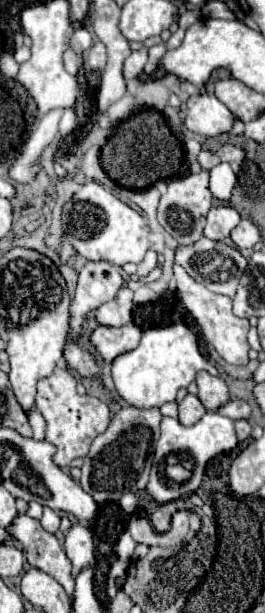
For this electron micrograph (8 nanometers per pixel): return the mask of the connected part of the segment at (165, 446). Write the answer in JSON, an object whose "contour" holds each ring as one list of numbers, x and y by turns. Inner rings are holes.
{"contour":[[209,411,209,413,203,415,201,421,197,421,197,423,191,425,191,427,181,425,181,423,179,423,177,419,173,419,173,417,163,417,163,421,161,421,161,437,159,437,159,443,157,443,157,449,155,449,155,461,153,461,151,479,149,479,149,483,147,483,147,493,149,493,157,503,161,503,161,505,163,505,163,503,169,503,169,501,175,501,175,499,179,499,179,497,183,497,183,495,191,495,191,493,199,487,207,463,209,463,213,457,221,455,221,453,233,451,235,447,237,447,237,435,235,435,235,429,233,429,233,421,231,421,229,417,225,417,225,415,221,415,221,413],[177,451,187,451,187,453,193,455,193,459,195,459,195,471,193,471,191,479,189,479,185,485,179,485,177,489,167,489,167,487,159,481,159,477,157,477,157,465,163,463,165,455,177,453]]}

